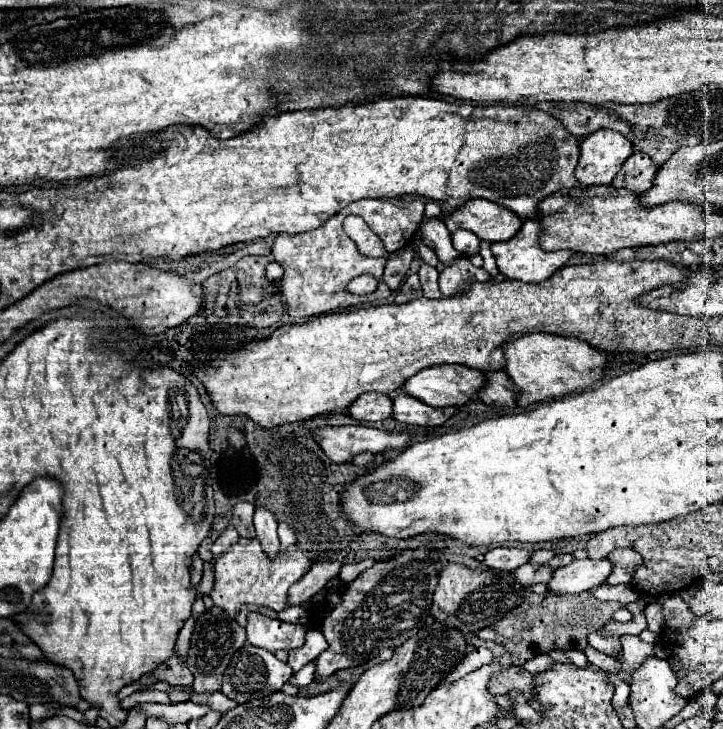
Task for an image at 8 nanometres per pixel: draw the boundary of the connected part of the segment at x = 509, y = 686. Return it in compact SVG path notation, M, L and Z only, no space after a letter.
M509 666L507 670L503 670L503 674L499 674L499 678L495 678L495 682L491 682L491 694L509 694L513 690L525 694L525 698L529 700L529 704L535 710L539 710L539 712L547 710L535 698L535 694L537 694L535 692L535 676L527 670L523 670L521 666Z

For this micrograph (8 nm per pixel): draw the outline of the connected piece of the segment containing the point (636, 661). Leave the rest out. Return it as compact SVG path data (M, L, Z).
M623 636L621 638L623 644L623 660L621 660L621 672L631 676L635 668L639 668L647 658L655 656L653 644L645 644L641 642L639 636Z

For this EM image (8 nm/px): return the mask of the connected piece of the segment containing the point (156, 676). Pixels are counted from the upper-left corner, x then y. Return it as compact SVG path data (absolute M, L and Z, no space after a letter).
M173 652L173 656L165 662L161 662L153 672L141 676L137 680L137 684L141 686L141 690L147 690L151 684L155 682L167 682L167 684L181 684L181 686L191 686L193 682L193 674L185 664L185 658L179 656L177 652Z

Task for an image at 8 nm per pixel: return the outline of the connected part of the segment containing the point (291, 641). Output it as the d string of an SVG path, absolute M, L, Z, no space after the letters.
M251 612L247 616L247 642L259 648L265 648L269 652L303 646L305 632L307 632L305 626L285 624L261 612Z

